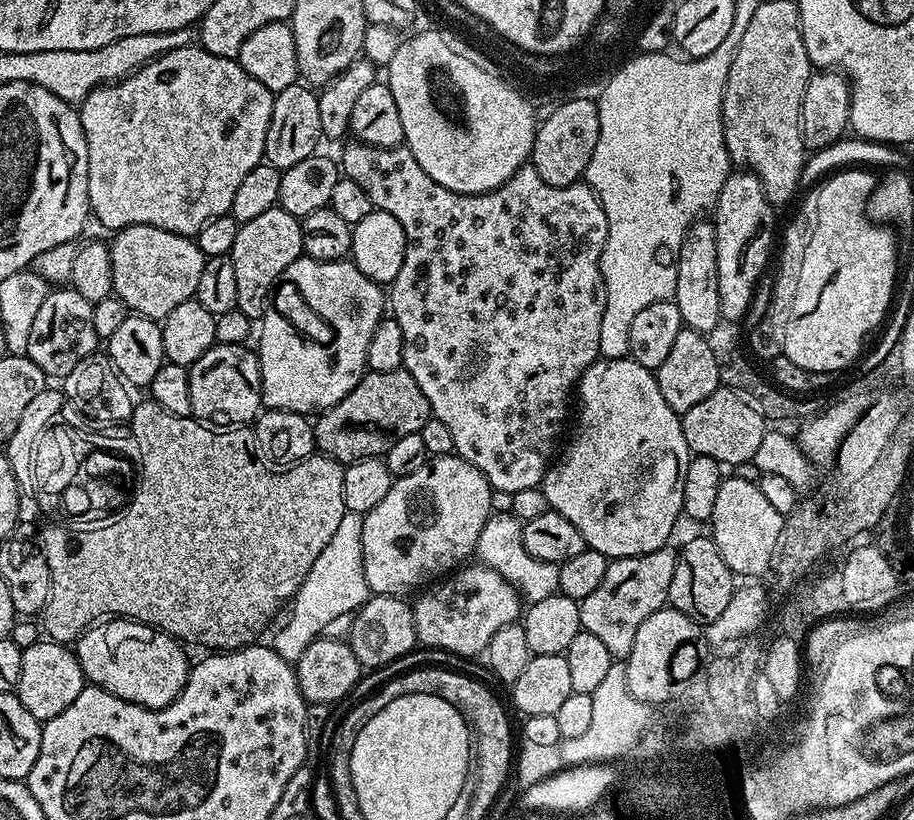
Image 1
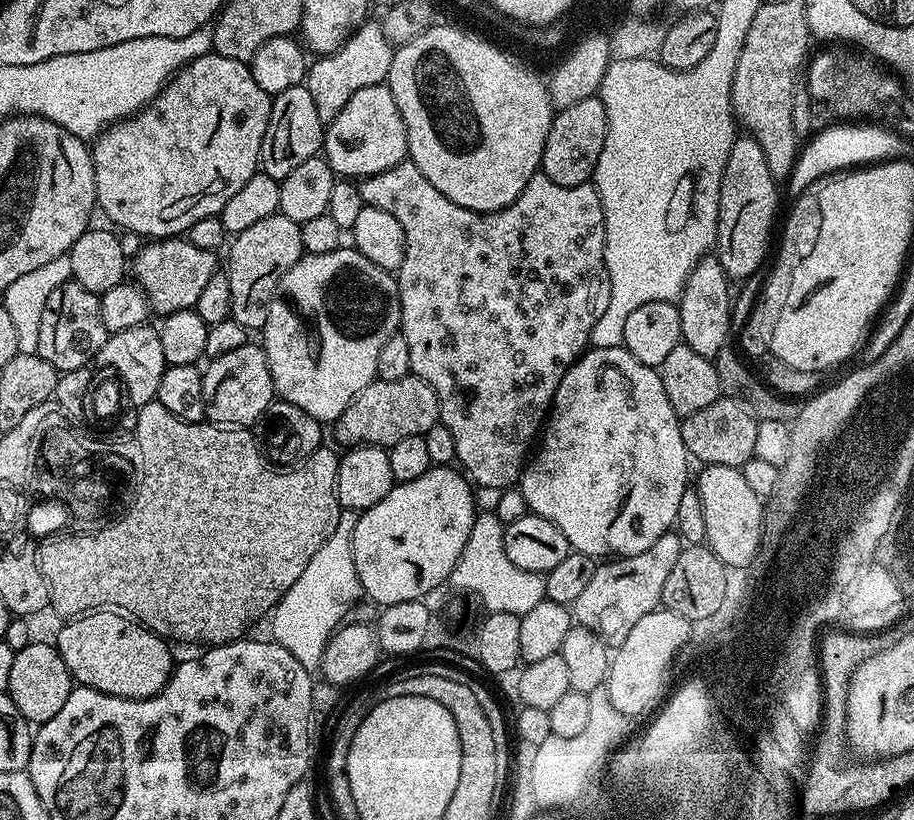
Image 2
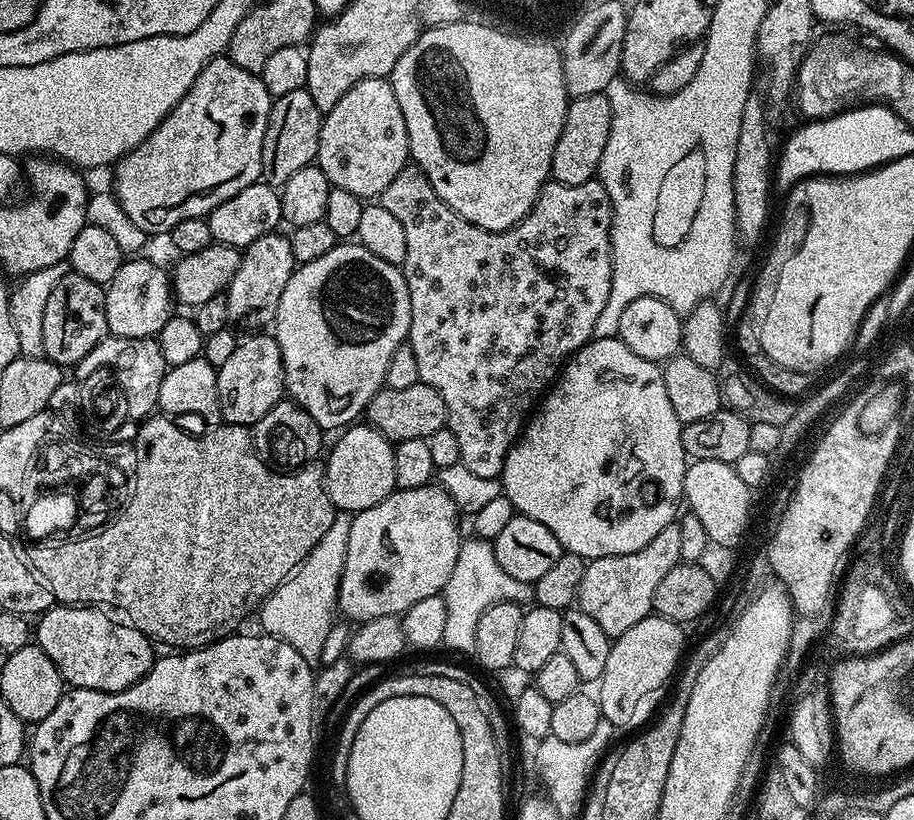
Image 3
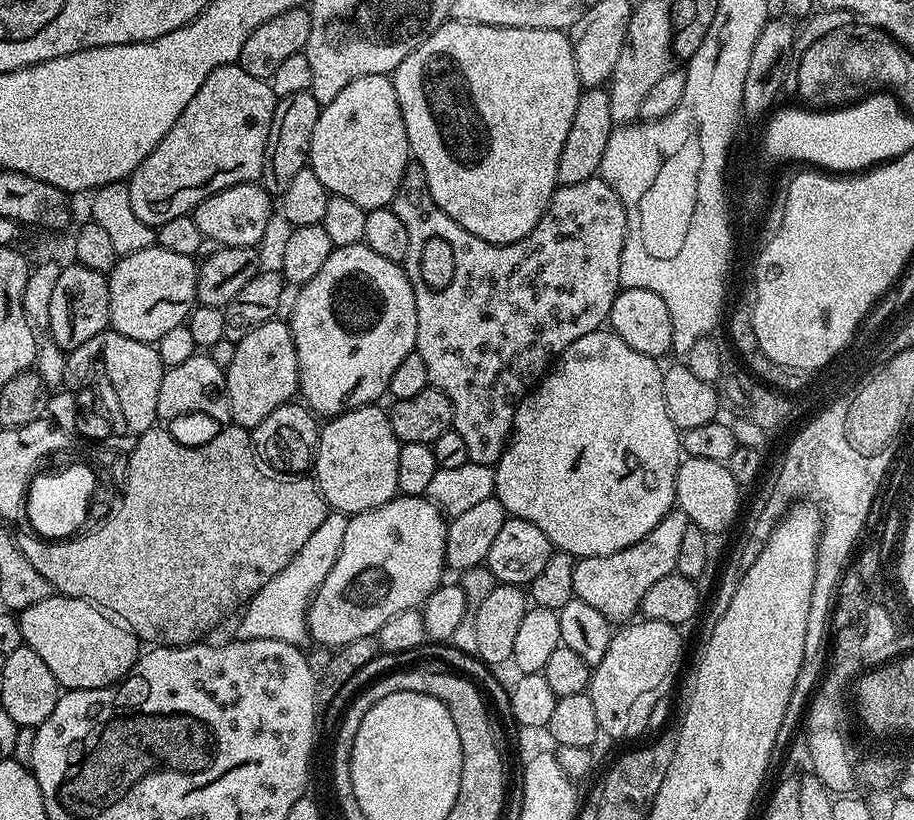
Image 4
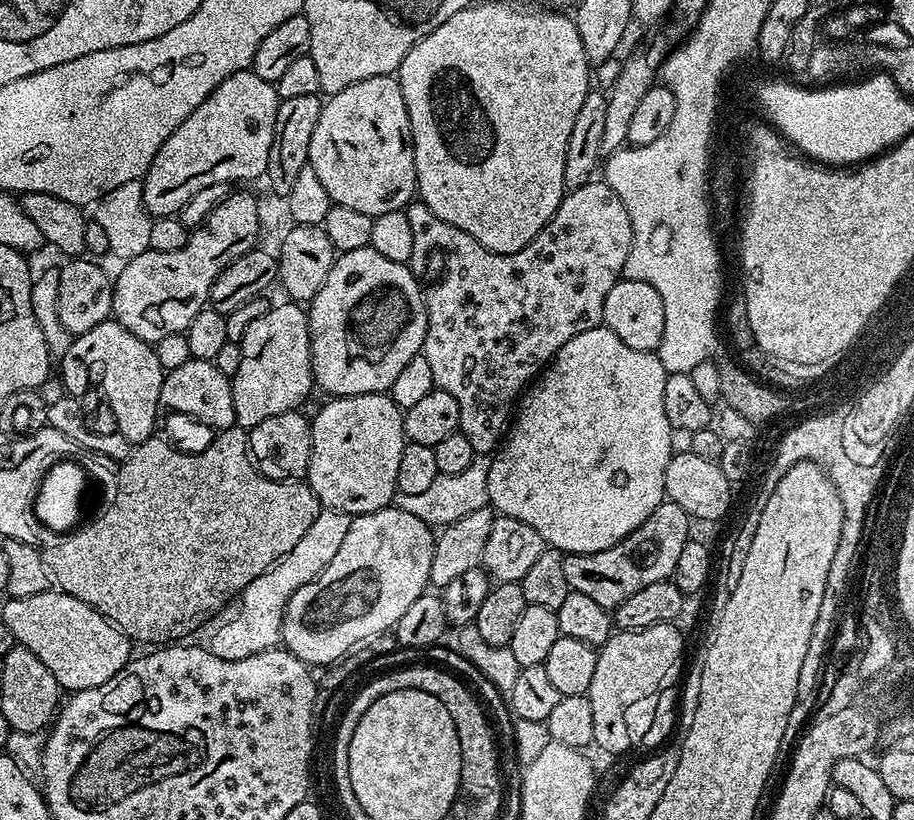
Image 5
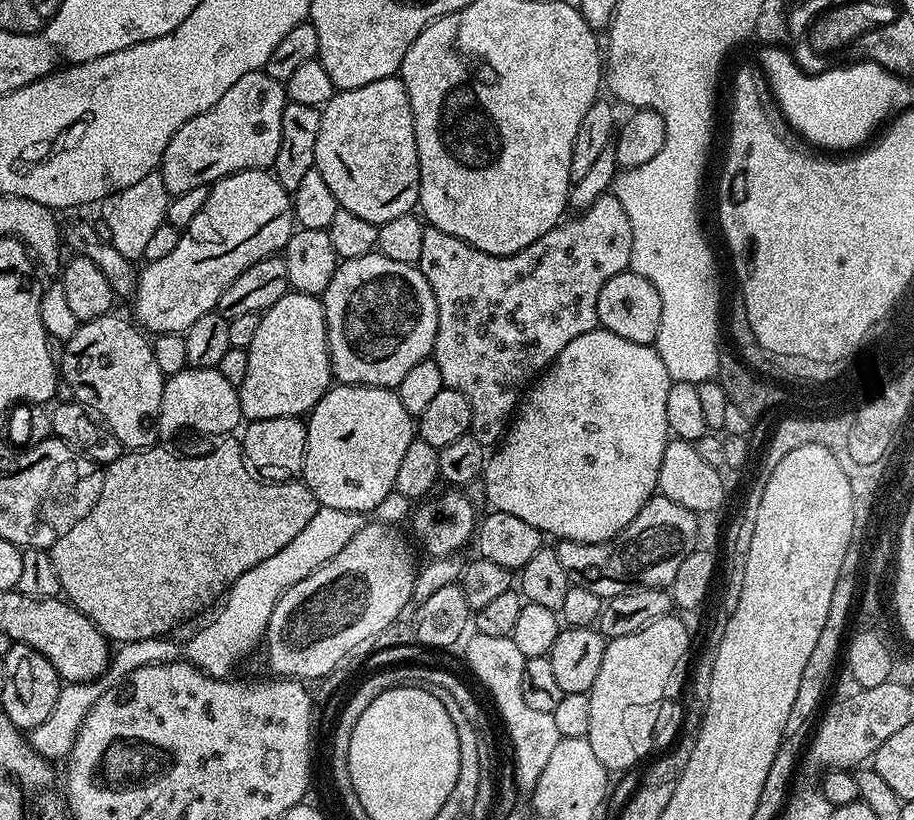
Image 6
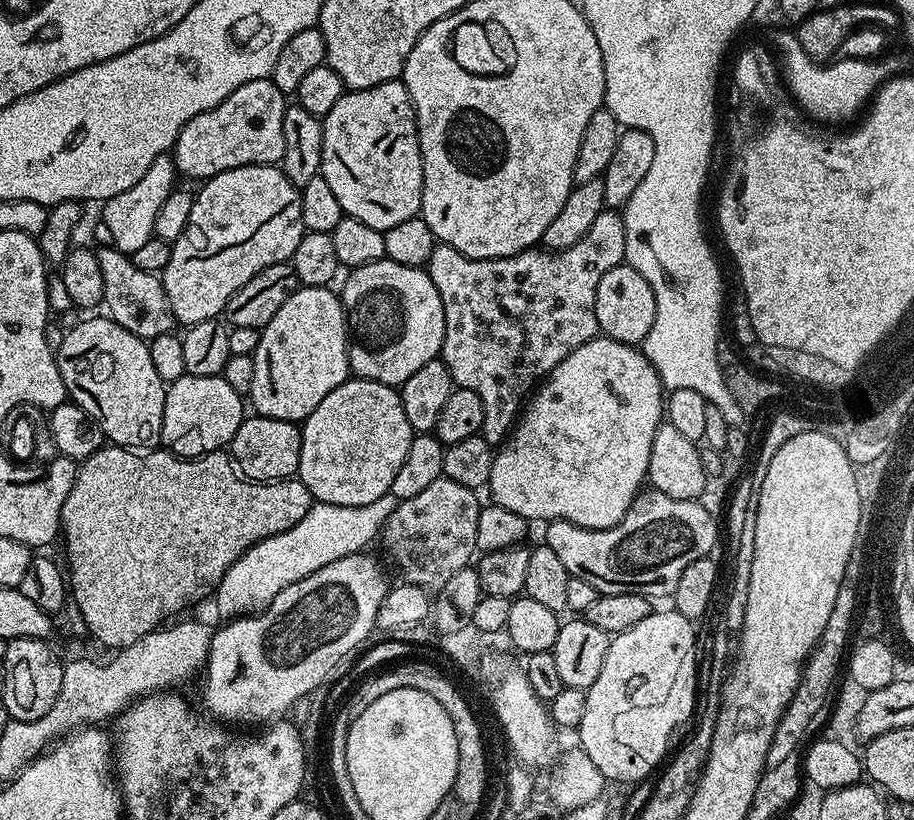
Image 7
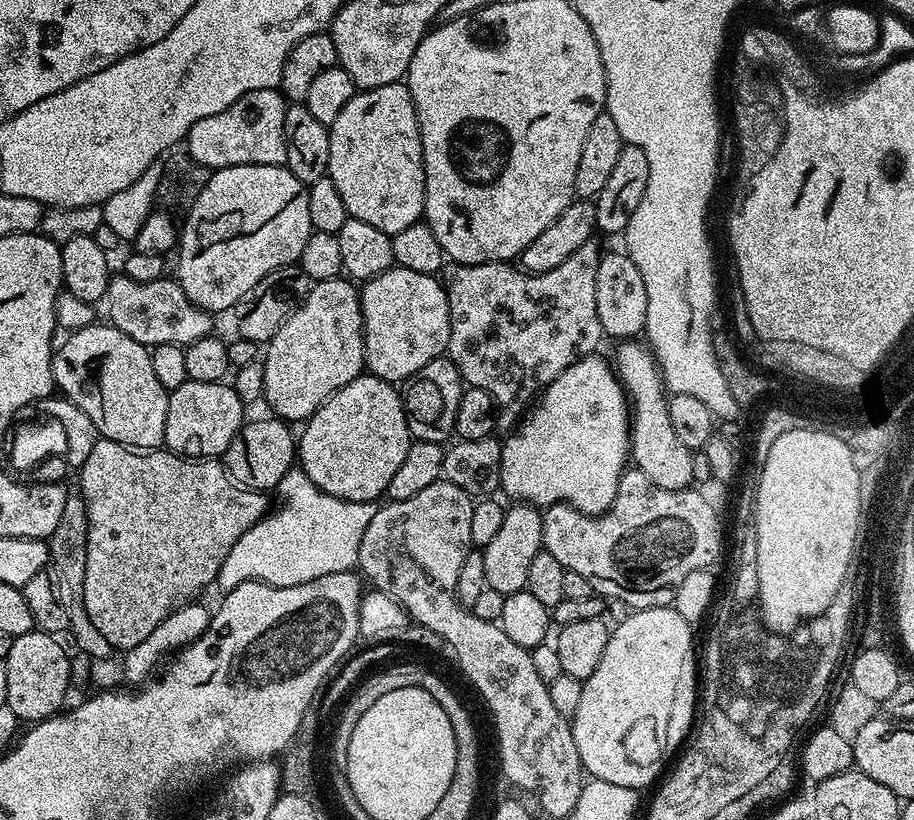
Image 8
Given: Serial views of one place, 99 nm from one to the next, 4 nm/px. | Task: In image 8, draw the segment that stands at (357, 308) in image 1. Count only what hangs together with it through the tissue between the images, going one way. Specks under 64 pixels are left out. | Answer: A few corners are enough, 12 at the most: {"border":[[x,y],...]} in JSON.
{"border":[[436,276],[363,281],[364,362],[403,382],[450,342]]}

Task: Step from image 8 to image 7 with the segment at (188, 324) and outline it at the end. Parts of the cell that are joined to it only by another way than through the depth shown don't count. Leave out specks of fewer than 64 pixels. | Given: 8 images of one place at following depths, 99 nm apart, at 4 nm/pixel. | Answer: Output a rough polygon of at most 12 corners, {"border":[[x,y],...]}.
{"border":[[97,247],[103,307],[145,342],[173,331],[163,279]]}

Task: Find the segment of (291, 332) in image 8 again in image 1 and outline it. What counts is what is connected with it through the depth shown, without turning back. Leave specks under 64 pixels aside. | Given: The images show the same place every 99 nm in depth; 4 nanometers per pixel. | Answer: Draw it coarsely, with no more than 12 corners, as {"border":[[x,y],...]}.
{"border":[[213,344],[188,368],[195,419],[248,426],[262,411],[260,358]]}

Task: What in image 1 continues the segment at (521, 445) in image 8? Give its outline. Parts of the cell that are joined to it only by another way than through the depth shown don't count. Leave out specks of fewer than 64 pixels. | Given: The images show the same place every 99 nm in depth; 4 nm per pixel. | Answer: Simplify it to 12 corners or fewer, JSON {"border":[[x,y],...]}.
{"border":[[597,358],[549,509],[609,558],[665,547],[690,453],[655,371]]}

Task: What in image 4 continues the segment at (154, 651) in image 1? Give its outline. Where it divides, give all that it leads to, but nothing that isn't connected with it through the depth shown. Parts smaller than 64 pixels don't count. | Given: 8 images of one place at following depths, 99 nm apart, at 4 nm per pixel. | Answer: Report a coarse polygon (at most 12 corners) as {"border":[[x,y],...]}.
{"border":[[89,600],[18,613],[61,689],[110,688],[141,641]]}

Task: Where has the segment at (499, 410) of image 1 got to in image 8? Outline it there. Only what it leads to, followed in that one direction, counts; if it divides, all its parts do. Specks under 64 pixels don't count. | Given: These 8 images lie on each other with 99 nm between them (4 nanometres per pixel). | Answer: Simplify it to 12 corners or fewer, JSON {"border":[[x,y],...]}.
{"border":[[602,248],[453,263],[446,356],[511,429],[599,349]]}

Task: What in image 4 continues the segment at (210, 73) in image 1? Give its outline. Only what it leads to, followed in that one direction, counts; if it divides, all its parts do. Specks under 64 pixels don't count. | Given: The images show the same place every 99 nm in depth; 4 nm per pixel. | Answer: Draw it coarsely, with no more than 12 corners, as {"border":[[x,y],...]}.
{"border":[[215,68],[128,177],[161,228],[259,181],[277,99]]}

